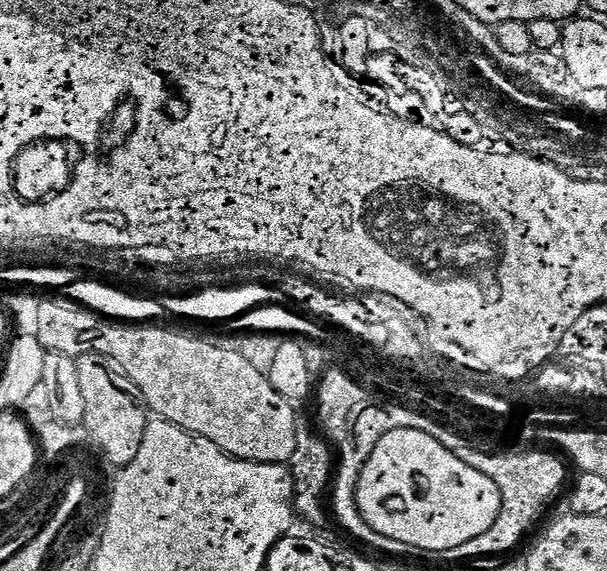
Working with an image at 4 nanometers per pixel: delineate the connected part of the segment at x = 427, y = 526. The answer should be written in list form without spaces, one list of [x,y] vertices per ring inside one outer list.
[[[399,429],[382,435],[356,485],[356,505],[368,525],[378,531],[378,535],[394,539],[400,547],[409,545],[412,549],[446,555],[454,547],[462,547],[462,543],[470,543],[470,539],[478,539],[478,535],[494,527],[502,507],[494,479],[482,475],[482,471],[474,471],[467,459],[461,454],[459,457],[451,453],[444,444],[439,437],[431,437],[413,429]]]

